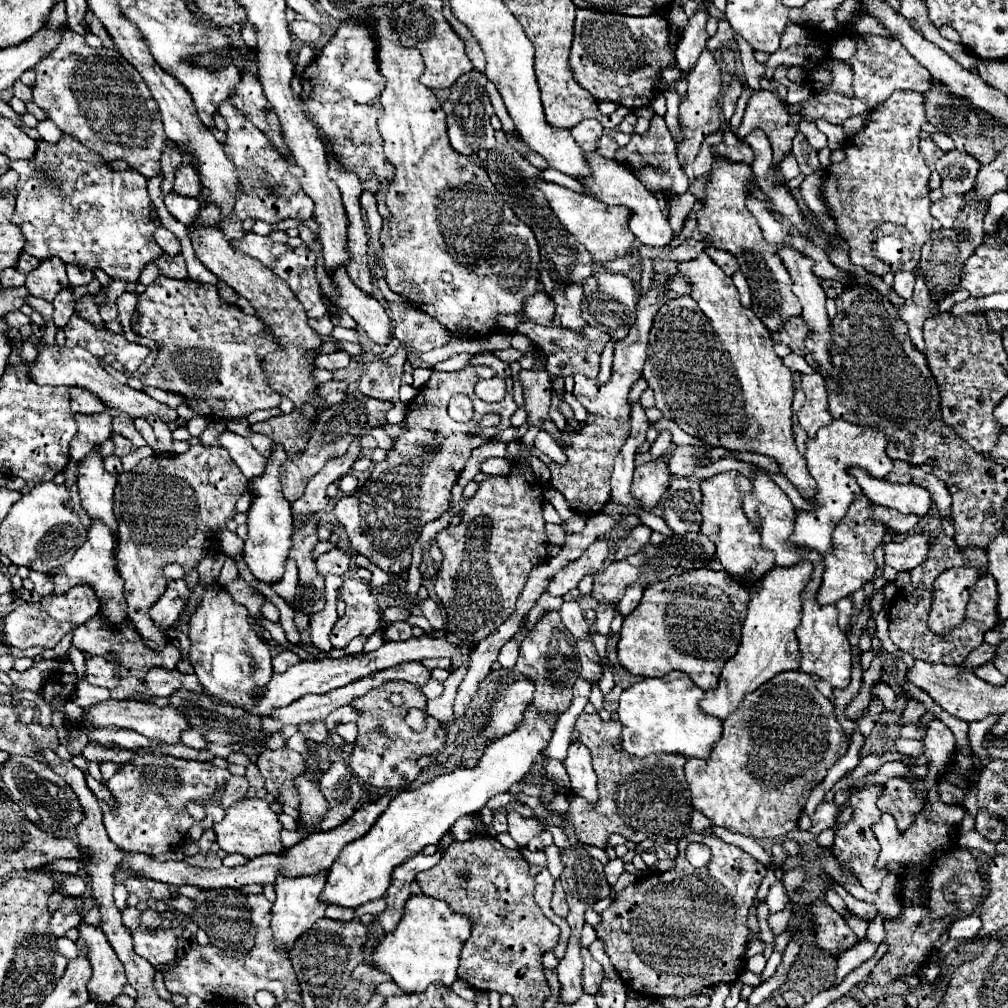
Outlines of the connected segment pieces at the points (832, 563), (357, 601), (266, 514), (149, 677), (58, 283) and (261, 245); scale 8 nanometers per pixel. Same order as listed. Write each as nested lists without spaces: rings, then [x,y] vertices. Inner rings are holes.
[[[860,496],[856,502],[850,504],[846,516],[840,520],[840,524],[834,528],[832,542],[834,542],[834,554],[826,556],[824,564],[824,576],[820,590],[816,594],[818,604],[836,604],[838,600],[854,594],[860,590],[868,580],[876,574],[876,562],[874,562],[874,550],[882,544],[882,536],[886,534],[886,526],[878,524],[870,516],[870,500],[866,496]]]
[[[350,578],[344,580],[340,598],[346,602],[346,614],[332,628],[332,646],[346,646],[350,632],[376,632],[382,626],[380,610],[366,582]]]
[[[272,444],[270,456],[266,458],[266,470],[262,476],[256,476],[256,480],[248,480],[248,490],[252,494],[252,504],[248,508],[248,538],[244,548],[244,560],[250,568],[250,572],[268,584],[276,582],[284,574],[284,562],[288,558],[288,550],[292,546],[292,510],[290,502],[282,494],[280,484],[280,468],[288,460],[288,454],[280,444]]]
[[[152,668],[146,674],[144,688],[150,690],[154,696],[170,696],[174,690],[186,688],[192,692],[202,692],[202,686],[194,674],[182,674],[176,668],[166,670],[166,668]]]
[[[56,256],[42,260],[28,276],[26,276],[26,288],[32,296],[44,298],[48,302],[54,300],[54,296],[68,286],[66,278],[66,266],[62,260],[56,260]]]
[[[250,232],[248,236],[244,236],[244,240],[230,240],[230,244],[232,244],[236,250],[240,250],[240,252],[244,252],[244,254],[248,254],[248,256],[260,260],[266,268],[272,268],[272,272],[274,272],[276,276],[280,276],[282,280],[286,280],[288,286],[292,288],[292,292],[296,294],[296,298],[302,302],[302,306],[304,306],[304,310],[306,310],[306,314],[308,314],[308,324],[310,324],[310,328],[314,328],[320,336],[331,335],[334,324],[330,322],[330,316],[328,316],[326,307],[322,301],[321,289],[318,280],[316,280],[316,274],[314,274],[316,256],[312,254],[310,248],[306,248],[306,246],[290,248],[288,244],[276,244],[276,242],[272,242],[268,236],[258,236],[258,234],[254,234],[254,232]]]

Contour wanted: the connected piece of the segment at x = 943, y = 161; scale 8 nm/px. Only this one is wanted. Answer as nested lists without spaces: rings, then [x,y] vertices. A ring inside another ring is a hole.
[[[952,150],[936,162],[936,172],[942,178],[942,194],[966,194],[976,186],[976,172],[980,164],[972,156]]]

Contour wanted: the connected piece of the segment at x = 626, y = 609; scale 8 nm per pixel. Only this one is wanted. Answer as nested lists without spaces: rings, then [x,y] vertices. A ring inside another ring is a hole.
[[[630,584],[628,588],[626,588],[626,594],[624,594],[624,598],[620,600],[620,612],[624,614],[624,616],[628,616],[636,606],[638,606],[638,602],[640,602],[640,598],[642,598],[642,594],[644,594],[644,584]]]

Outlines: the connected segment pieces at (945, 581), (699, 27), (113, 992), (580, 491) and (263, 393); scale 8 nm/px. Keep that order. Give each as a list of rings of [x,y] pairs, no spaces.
[[[954,566],[944,570],[934,580],[932,606],[928,616],[928,628],[934,634],[946,634],[962,624],[966,604],[980,576],[984,576],[982,568]]]
[[[700,10],[696,12],[684,32],[682,32],[682,40],[676,46],[676,60],[680,66],[680,78],[674,82],[674,90],[678,96],[686,94],[688,88],[688,74],[690,70],[696,66],[696,60],[700,58],[700,52],[704,52],[708,36],[706,36],[706,20],[708,20],[708,12]]]
[[[82,920],[76,930],[84,936],[84,944],[88,944],[88,960],[94,972],[88,982],[88,992],[100,1002],[112,1004],[112,1000],[122,994],[122,986],[126,984],[124,966],[116,960],[116,952],[112,952],[102,928],[88,928]]]
[[[656,262],[654,264],[654,282],[648,290],[646,296],[642,296],[638,300],[638,306],[636,306],[636,324],[630,328],[628,336],[620,342],[614,344],[614,366],[612,366],[612,376],[610,380],[604,384],[604,386],[598,386],[596,380],[590,380],[590,378],[584,378],[582,374],[576,374],[574,376],[574,396],[576,400],[590,412],[590,418],[586,422],[582,422],[580,430],[576,436],[572,436],[566,444],[570,444],[566,448],[566,464],[556,464],[556,462],[550,462],[542,452],[534,450],[536,456],[540,456],[546,466],[550,468],[552,476],[550,476],[550,482],[552,486],[556,486],[564,498],[568,500],[570,508],[582,516],[594,516],[598,514],[608,498],[610,498],[610,476],[612,476],[612,464],[622,448],[622,444],[626,442],[628,434],[630,434],[630,406],[628,406],[628,392],[632,388],[632,384],[636,382],[636,378],[642,374],[642,366],[644,366],[644,360],[646,360],[646,346],[648,346],[648,334],[650,334],[650,328],[652,328],[652,320],[656,316],[656,312],[660,310],[660,306],[664,302],[668,302],[668,296],[666,296],[666,280],[670,276],[674,276],[678,270],[676,270],[676,264],[674,262]]]
[[[158,276],[154,284],[140,294],[136,312],[140,314],[140,320],[134,324],[134,332],[148,336],[162,346],[150,372],[140,378],[146,386],[182,394],[192,410],[208,418],[244,418],[254,410],[266,410],[280,404],[280,392],[268,388],[268,380],[264,380],[262,372],[264,356],[278,352],[280,344],[276,344],[272,332],[268,332],[256,316],[248,316],[238,306],[226,304],[218,296],[216,286]]]

